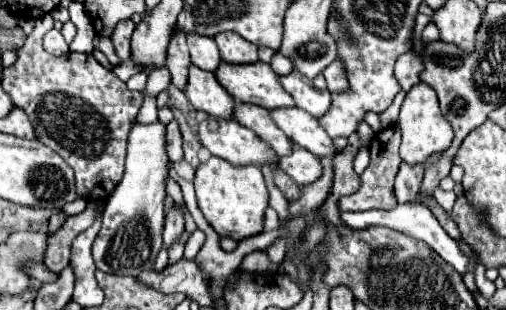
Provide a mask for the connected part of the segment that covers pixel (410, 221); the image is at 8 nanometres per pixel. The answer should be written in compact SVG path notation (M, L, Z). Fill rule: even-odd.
M398 205L398 207L394 207L394 209L390 209L390 211L378 211L378 209L370 209L370 211L358 211L358 213L340 213L340 219L342 219L342 223L346 225L346 227L350 227L350 229L368 229L368 227L376 227L376 225L380 225L380 227L390 227L390 229L396 229L396 231L400 231L400 233L406 233L406 235L410 235L410 237L414 237L414 239L420 239L420 241L424 241L426 245L430 245L446 263L450 263L460 275L466 271L466 263L468 263L468 259L460 253L460 249L458 249L458 245L456 245L456 241L442 229L442 225L438 223L438 219L434 217L434 213L428 209L428 207L424 207L424 205Z

